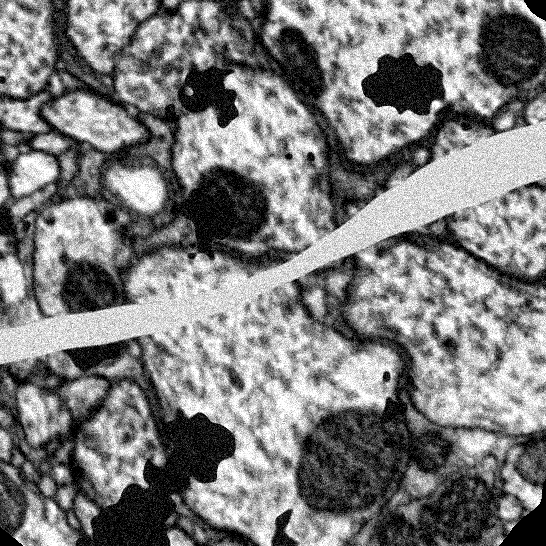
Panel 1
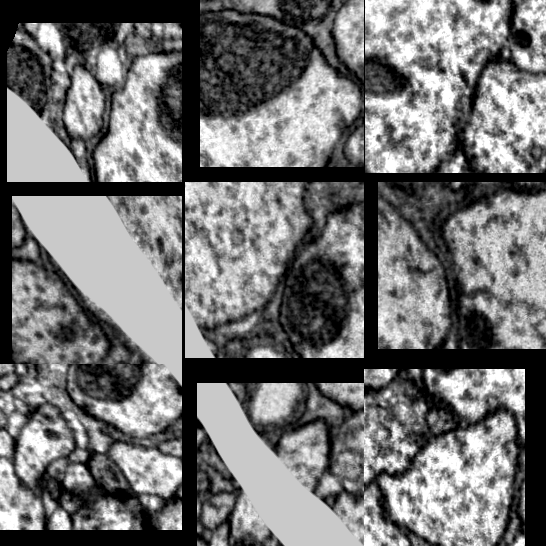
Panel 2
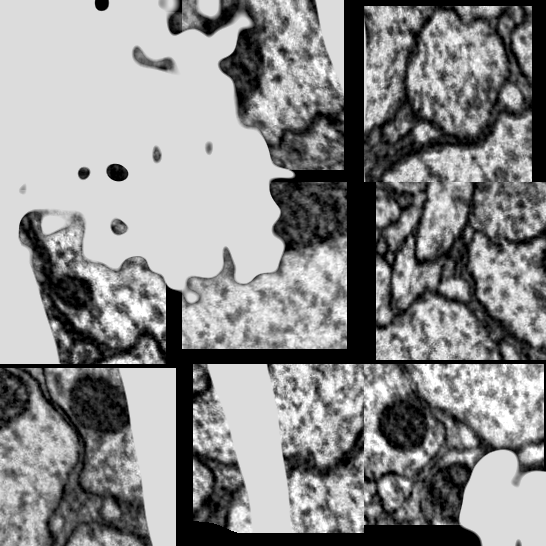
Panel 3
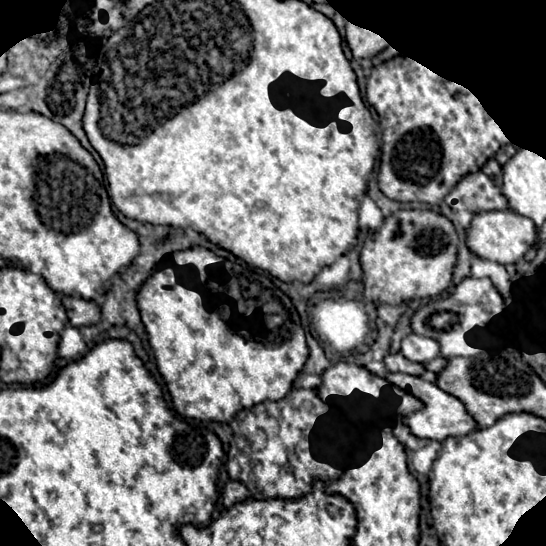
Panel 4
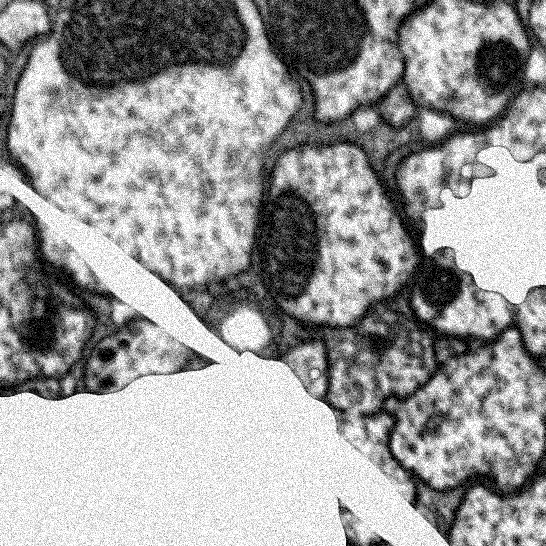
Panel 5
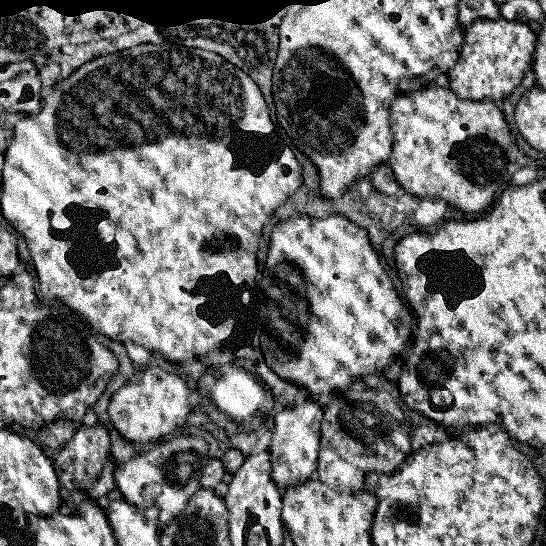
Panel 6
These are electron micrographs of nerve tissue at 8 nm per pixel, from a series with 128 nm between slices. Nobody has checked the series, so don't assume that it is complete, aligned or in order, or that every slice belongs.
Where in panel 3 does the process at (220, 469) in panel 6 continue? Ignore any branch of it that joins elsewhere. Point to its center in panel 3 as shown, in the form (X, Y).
(383, 211)

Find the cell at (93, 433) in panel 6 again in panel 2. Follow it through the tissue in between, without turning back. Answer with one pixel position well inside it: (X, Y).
(49, 437)

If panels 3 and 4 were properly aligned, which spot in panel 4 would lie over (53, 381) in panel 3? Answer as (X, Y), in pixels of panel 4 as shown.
(85, 150)

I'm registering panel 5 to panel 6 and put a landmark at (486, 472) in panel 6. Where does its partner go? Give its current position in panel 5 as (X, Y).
(503, 378)

